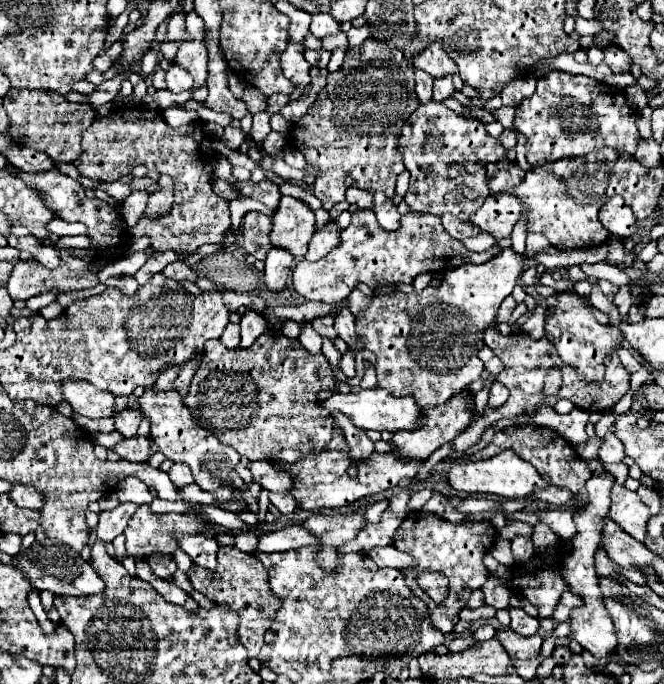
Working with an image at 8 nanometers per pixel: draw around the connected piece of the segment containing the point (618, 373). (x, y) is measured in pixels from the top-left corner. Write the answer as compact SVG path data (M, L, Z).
M610 353L606 361L606 373L602 379L584 383L584 393L580 395L580 403L588 405L594 411L612 409L630 389L630 373L622 367L616 353Z

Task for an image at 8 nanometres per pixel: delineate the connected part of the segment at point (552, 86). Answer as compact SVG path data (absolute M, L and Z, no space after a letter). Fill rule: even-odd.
M550 71L538 79L532 97L524 99L516 107L514 127L528 139L528 163L544 165L572 155L586 155L592 149L612 147L628 155L634 153L640 139L634 117L624 115L628 111L624 97L604 91L604 85L582 75L568 75L562 71Z

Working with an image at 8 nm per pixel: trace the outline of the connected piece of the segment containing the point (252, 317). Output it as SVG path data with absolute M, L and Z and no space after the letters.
M246 311L240 321L240 327L242 327L242 341L238 347L242 349L252 347L252 341L256 341L256 337L260 337L268 329L268 323L258 311Z

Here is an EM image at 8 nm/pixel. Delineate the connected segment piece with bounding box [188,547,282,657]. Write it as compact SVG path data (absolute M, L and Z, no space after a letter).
M220 547L218 569L206 571L200 565L192 565L188 579L196 591L204 593L216 605L228 605L240 615L240 643L246 647L250 657L256 657L264 645L264 633L270 629L276 611L282 607L282 601L268 585L268 571L264 569L262 561L254 553L244 553L238 547Z

